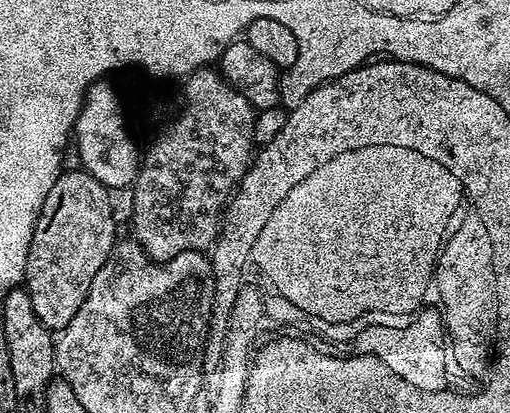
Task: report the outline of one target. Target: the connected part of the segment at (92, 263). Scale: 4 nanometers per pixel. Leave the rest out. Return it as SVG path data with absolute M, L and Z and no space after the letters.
M84 169L76 170L66 170L55 181L55 185L51 185L51 193L47 193L47 201L43 201L43 209L33 230L31 249L27 253L25 266L23 286L31 297L35 317L39 317L46 329L54 333L60 333L67 325L71 325L71 317L79 313L91 289L91 281L95 281L95 273L103 269L114 245L109 239L109 222L115 218L113 203L109 200L110 188L95 181L95 177L91 177Z

